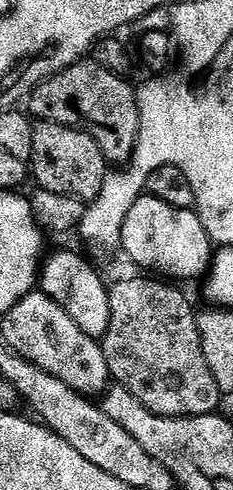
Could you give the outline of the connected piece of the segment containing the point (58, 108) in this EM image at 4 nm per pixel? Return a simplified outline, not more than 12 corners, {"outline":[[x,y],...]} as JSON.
{"outline":[[81,60],[27,95],[33,119],[86,132],[112,164],[140,131],[127,77]]}

